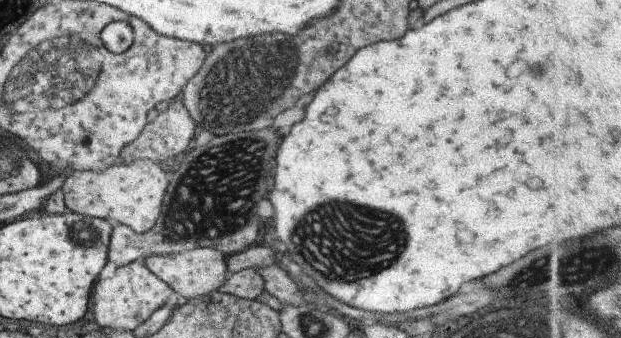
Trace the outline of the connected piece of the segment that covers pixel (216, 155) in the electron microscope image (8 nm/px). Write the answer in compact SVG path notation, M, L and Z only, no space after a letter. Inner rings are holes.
M262 129L262 131L244 131L244 133L233 132L227 135L214 136L210 141L204 142L201 147L190 146L175 163L169 166L168 183L164 196L162 197L160 215L158 215L158 219L156 219L154 226L150 227L149 231L144 231L144 233L140 234L134 233L134 231L131 231L121 224L114 227L110 233L107 261L112 262L116 268L118 268L123 267L132 261L144 261L152 255L177 253L192 250L196 247L212 247L213 249L216 249L218 253L222 253L224 257L228 257L255 244L255 239L258 237L258 235L256 235L256 233L258 233L258 225L260 225L260 217L256 215L256 205L258 205L258 201L266 199L268 193L270 193L272 187L274 187L274 183L272 183L272 171L274 171L274 157L276 157L278 143L280 143L280 135L278 135L274 129ZM246 165L248 165L248 173L238 173L238 171L244 169Z

